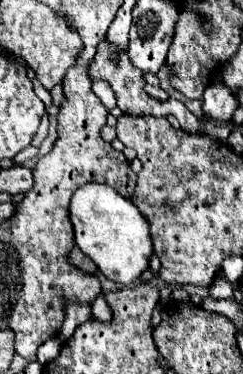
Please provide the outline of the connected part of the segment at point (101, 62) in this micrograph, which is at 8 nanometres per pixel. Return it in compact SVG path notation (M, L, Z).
M102 38L100 44L98 44L98 52L96 52L94 60L90 62L88 76L90 76L90 80L106 80L112 86L112 90L116 94L116 100L118 100L118 108L124 114L150 114L150 116L174 115L179 120L181 128L185 132L190 134L200 133L200 119L192 114L182 101L176 98L169 98L166 102L160 102L154 100L154 98L150 98L146 94L146 90L144 90L144 86L146 86L144 72L132 66L130 56L128 56L126 50L118 48L116 44L110 44L106 38Z

